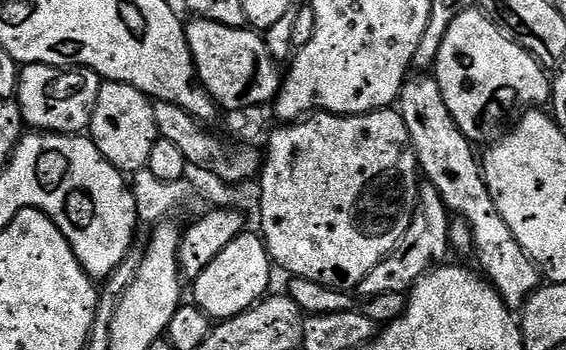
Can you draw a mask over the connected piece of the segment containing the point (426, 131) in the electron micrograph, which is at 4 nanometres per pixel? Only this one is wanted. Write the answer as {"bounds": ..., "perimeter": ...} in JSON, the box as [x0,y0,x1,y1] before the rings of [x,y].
{"bounds":[398,77,542,309],"perimeter":[[[434,77],[409,78],[400,91],[398,100],[398,110],[401,117],[406,121],[406,129],[412,138],[412,144],[416,150],[416,162],[419,170],[424,175],[427,182],[442,197],[442,201],[447,205],[449,212],[455,218],[464,222],[472,234],[472,251],[476,259],[480,262],[479,270],[485,279],[495,287],[497,293],[502,297],[502,301],[513,309],[523,308],[524,303],[531,295],[542,286],[542,276],[540,268],[536,262],[529,257],[518,245],[514,233],[510,233],[510,225],[502,221],[502,213],[498,213],[498,205],[494,205],[494,197],[490,197],[490,189],[484,180],[481,160],[475,155],[473,144],[456,127],[454,117],[450,117],[450,109],[446,109],[446,101],[442,97],[442,89]]]}

